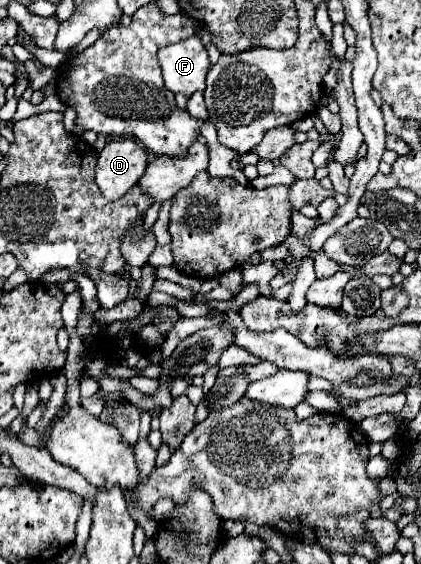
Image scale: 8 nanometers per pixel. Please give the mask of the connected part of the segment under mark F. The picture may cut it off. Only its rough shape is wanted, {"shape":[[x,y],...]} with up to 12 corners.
{"shape":[[199,34],[159,50],[163,82],[205,90],[209,56]]}

